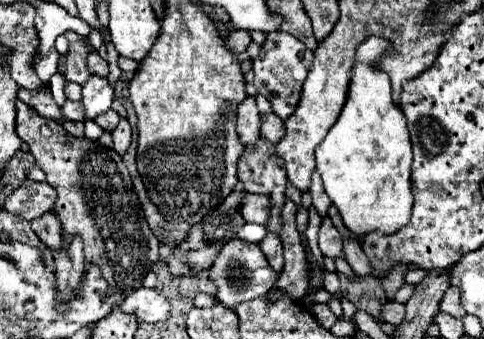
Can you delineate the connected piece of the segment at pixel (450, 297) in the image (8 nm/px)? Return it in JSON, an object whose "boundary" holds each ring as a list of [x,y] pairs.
{"boundary":[[[453,286],[447,288],[447,292],[445,292],[443,300],[441,300],[441,310],[447,312],[447,314],[451,314],[453,318],[463,318],[463,316],[467,314],[467,312],[463,310],[461,302],[459,302],[459,290],[455,290]]]}

